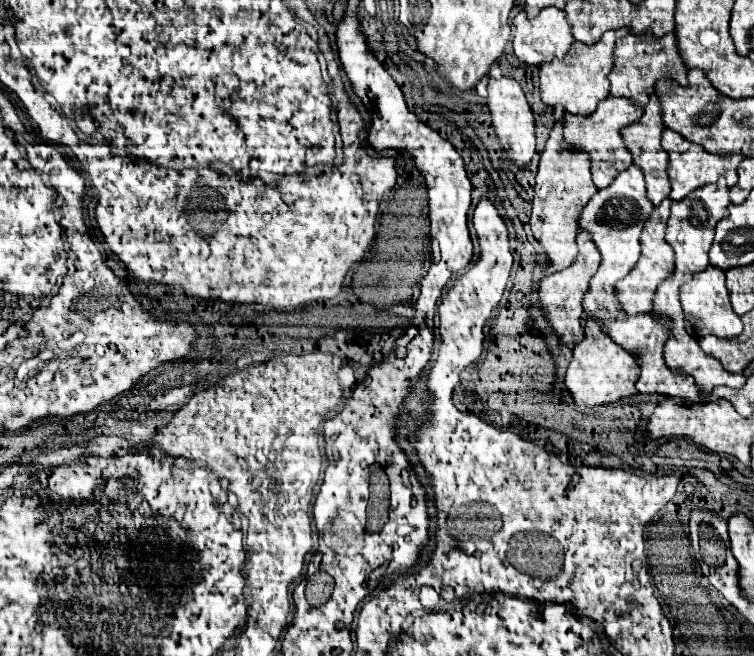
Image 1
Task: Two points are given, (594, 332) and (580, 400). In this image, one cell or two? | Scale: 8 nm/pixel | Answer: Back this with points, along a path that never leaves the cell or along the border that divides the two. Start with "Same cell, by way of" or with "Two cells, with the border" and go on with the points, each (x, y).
Same cell, by way of (600, 366)

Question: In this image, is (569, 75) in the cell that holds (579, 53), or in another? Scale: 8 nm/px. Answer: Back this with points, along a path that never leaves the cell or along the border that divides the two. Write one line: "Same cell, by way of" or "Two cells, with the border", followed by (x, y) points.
Same cell, by way of (578, 66)

